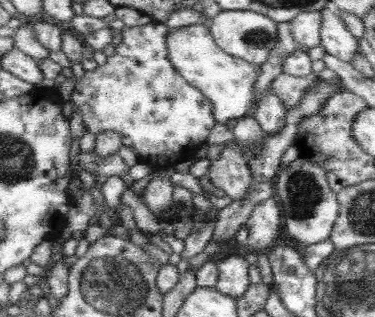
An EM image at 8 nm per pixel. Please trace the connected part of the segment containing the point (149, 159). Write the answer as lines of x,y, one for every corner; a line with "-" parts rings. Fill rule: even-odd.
150,20
148,24
124,27
123,41
116,47
108,62
94,71
86,71
74,89
72,99
83,115
87,131
95,135
106,131
118,131
123,134
123,143
137,153
139,161
151,167
175,165
197,155
197,149
207,141
207,135
215,127
214,103
198,87
179,74
178,67
171,60
169,34
171,27
167,23

